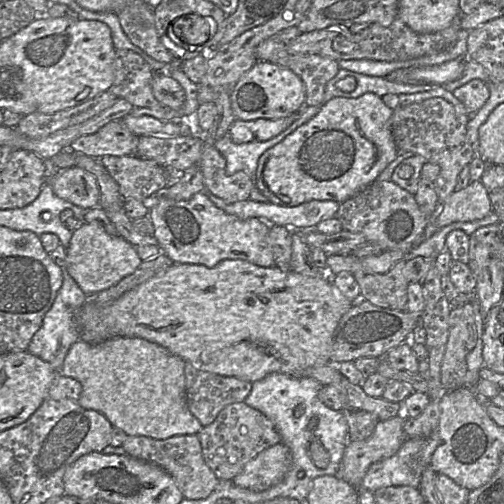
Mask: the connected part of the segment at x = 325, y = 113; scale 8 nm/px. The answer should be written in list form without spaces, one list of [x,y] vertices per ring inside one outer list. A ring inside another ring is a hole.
[[[368,92],[357,98],[334,97],[319,107],[318,113],[295,131],[285,137],[281,142],[267,149],[259,158],[255,175],[254,186],[273,204],[294,207],[311,200],[331,200],[339,203],[351,198],[359,191],[377,180],[379,174],[397,156],[398,149],[390,131],[390,118],[393,110],[387,107],[378,95]]]

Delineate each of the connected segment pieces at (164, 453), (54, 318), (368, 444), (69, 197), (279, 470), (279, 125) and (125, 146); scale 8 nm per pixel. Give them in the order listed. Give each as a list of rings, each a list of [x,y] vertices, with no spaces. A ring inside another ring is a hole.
[[[177,435],[165,440],[146,436],[127,436],[121,446],[127,455],[153,463],[169,473],[185,499],[206,499],[218,483],[215,473],[207,466],[203,458],[198,435]]]
[[[63,269],[63,282],[51,308],[44,315],[39,330],[34,334],[27,351],[49,363],[60,374],[64,359],[70,347],[79,340],[77,332],[77,313],[87,295],[81,290],[69,273]]]
[[[401,414],[379,422],[370,437],[360,441],[349,441],[335,476],[354,487],[361,487],[370,465],[396,454],[407,439],[403,430],[406,418]]]
[[[49,166],[50,183],[54,193],[75,206],[88,210],[99,205],[100,190],[96,178],[88,171],[71,167],[52,171]]]
[[[284,443],[271,446],[250,460],[233,479],[241,488],[264,491],[279,483],[291,465],[291,453]]]
[[[297,113],[279,119],[244,121],[235,119],[228,135],[236,144],[267,141],[288,128],[297,118]]]
[[[114,120],[94,134],[77,138],[70,146],[76,153],[93,157],[135,155],[139,137],[122,120]]]

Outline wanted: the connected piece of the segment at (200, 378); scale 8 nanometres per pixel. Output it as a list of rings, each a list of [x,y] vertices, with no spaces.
[[[185,362],[184,375],[189,411],[203,427],[227,405],[243,402],[252,390],[249,381],[202,371],[190,362]]]

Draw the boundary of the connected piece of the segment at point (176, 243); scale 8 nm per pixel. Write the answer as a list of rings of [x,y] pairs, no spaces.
[[[204,192],[188,200],[175,201],[161,195],[149,202],[149,217],[159,247],[174,263],[215,267],[226,259],[245,260],[261,267],[273,267],[273,252],[267,243],[270,224],[259,218],[242,220],[218,208]]]

